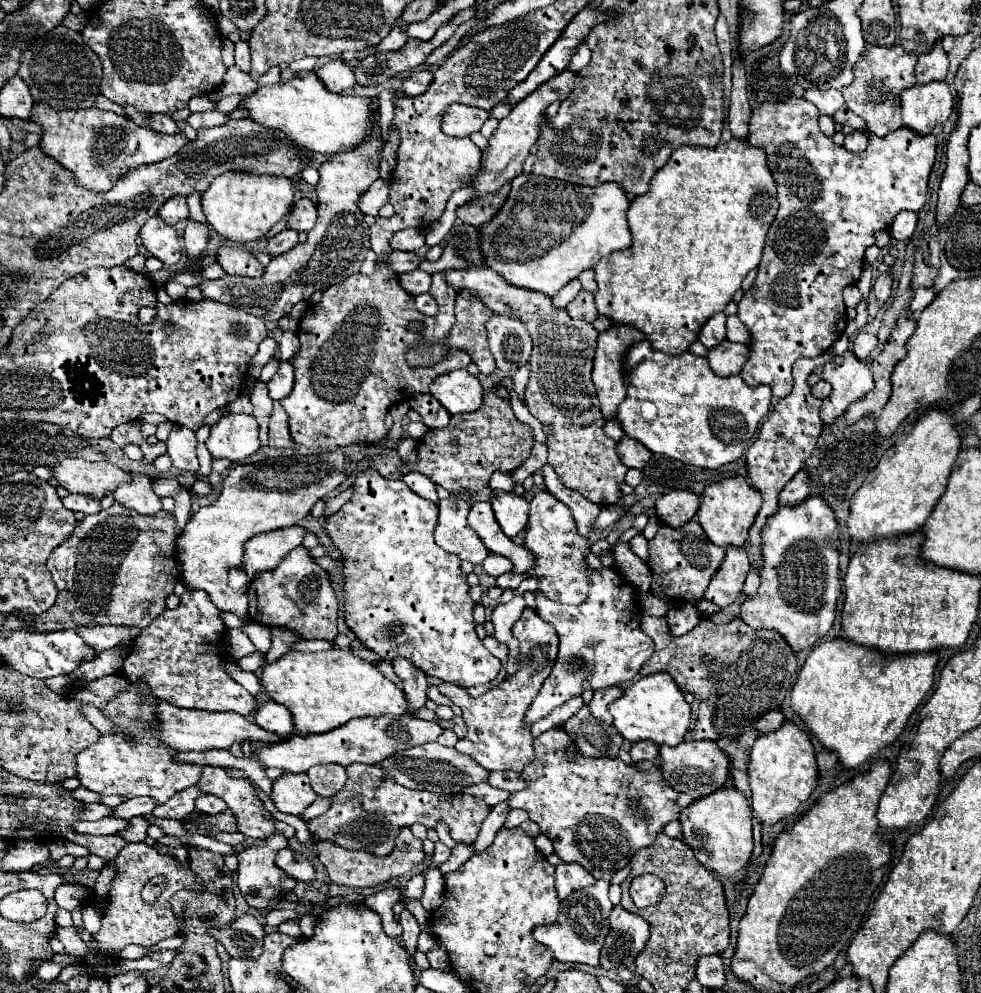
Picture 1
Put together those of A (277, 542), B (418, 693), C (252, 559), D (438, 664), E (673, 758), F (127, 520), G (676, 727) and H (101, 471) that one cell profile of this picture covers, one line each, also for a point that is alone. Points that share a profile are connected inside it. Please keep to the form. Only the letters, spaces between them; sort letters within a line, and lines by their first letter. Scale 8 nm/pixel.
A C
B
D
E
F
G
H

